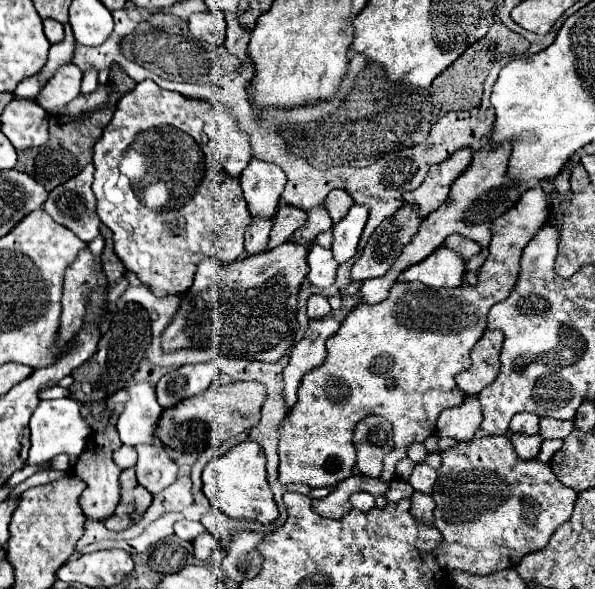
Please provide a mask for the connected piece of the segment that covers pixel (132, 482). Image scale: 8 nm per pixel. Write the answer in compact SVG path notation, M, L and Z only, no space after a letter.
M127 468L121 472L119 484L121 484L121 502L113 512L113 516L105 520L105 526L109 530L125 530L131 524L135 524L153 500L151 492L141 488L141 484L137 482L133 468Z

